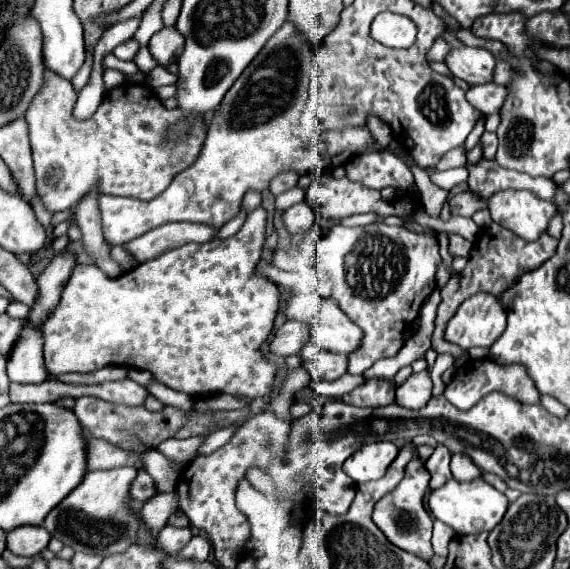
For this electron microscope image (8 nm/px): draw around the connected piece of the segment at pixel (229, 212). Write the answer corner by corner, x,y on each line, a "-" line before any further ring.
285,22
229,88
219,106
221,110
215,110
199,160
179,172
163,194
149,202
107,194
97,196
107,242
113,246
127,244
127,240
131,242
167,222
203,222
221,228
239,212
249,188
257,192
267,190
279,172
307,174
319,166
321,149
325,168
344,166
361,152
375,152
375,138
367,126
322,132
332,133
332,155
325,150
328,144
322,141
321,133
314,131
313,142
301,142
301,106
297,104
297,94
301,94
301,72
315,68
313,54
309,40
291,22

